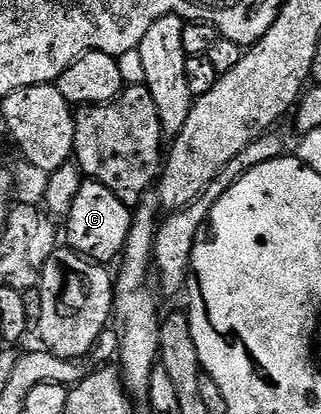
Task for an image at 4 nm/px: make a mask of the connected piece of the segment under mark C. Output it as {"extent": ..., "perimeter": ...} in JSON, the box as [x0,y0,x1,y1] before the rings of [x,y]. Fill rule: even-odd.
{"extent":[63,180,134,263],"perimeter":[[[82,180],[79,195],[75,195],[75,203],[71,203],[71,211],[63,225],[63,233],[69,236],[68,248],[74,253],[88,257],[98,263],[116,262],[124,254],[125,244],[133,226],[134,210],[121,202],[100,181]]]}

